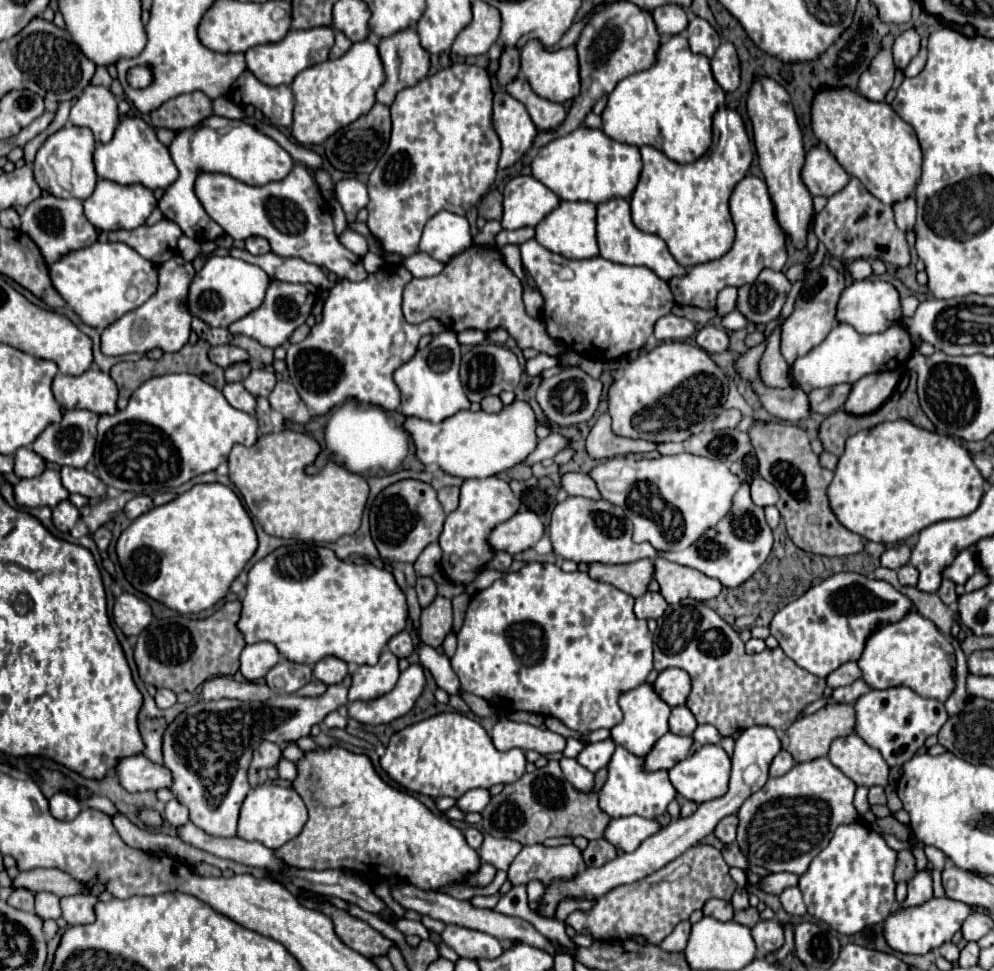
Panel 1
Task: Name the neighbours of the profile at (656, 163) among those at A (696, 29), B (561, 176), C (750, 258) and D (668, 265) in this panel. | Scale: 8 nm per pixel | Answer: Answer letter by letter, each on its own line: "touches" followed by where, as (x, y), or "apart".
A: apart
B: touches (640, 172)
C: touches (733, 224)
D: touches (657, 236)

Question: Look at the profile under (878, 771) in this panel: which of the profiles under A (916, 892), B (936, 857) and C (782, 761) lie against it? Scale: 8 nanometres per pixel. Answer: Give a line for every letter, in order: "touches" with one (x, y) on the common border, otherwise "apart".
A: apart
B: apart
C: apart

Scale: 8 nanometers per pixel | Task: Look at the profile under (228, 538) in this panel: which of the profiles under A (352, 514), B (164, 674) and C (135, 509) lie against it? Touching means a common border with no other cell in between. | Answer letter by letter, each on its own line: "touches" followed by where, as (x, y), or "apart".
A: touches (246, 509)
B: touches (181, 613)
C: touches (142, 514)

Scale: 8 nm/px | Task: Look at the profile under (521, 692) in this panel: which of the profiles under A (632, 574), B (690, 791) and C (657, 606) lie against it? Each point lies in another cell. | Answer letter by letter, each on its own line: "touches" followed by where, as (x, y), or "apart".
A: touches (610, 584)
B: apart
C: touches (635, 613)

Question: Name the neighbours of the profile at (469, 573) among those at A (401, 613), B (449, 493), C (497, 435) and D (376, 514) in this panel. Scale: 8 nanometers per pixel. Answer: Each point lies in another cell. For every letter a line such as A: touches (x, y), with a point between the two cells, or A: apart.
A: apart
B: touches (458, 502)
C: touches (480, 478)
D: touches (442, 528)

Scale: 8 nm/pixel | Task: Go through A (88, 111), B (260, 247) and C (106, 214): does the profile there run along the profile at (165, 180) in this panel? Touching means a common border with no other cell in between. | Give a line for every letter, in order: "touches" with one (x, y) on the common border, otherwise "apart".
A: touches (113, 134)
B: apart
C: touches (127, 184)

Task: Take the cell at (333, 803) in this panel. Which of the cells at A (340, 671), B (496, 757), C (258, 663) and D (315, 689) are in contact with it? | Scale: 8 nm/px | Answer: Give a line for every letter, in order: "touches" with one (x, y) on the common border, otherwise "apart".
A: apart
B: touches (405, 790)
C: apart
D: apart

